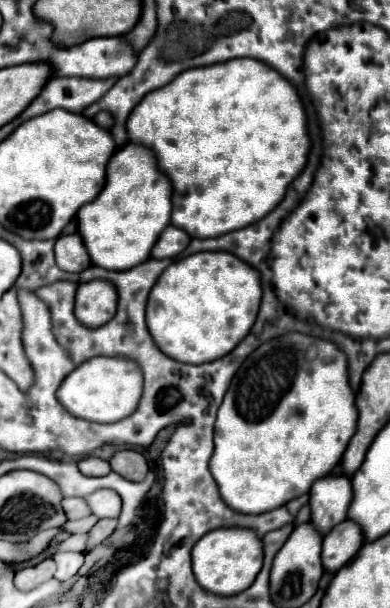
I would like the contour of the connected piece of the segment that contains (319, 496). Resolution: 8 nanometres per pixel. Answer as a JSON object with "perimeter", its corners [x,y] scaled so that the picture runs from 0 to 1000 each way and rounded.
{"perimeter":[[[826,785],[795,804],[795,860],[821,880],[841,880],[887,854],[903,804],[892,785]]]}

